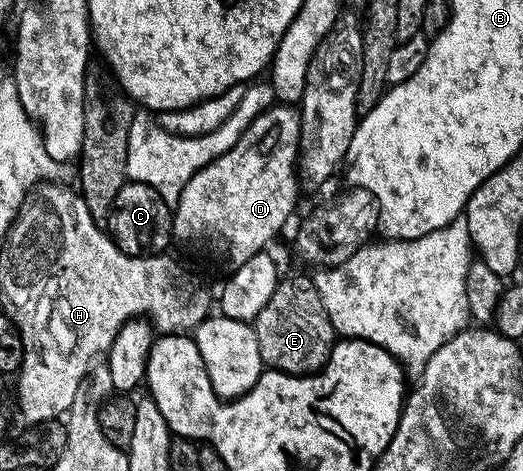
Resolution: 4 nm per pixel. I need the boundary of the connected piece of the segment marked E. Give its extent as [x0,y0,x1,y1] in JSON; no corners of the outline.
[253,276,336,375]

